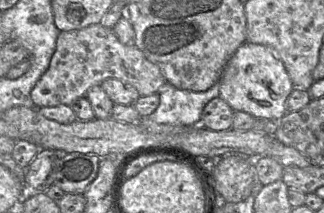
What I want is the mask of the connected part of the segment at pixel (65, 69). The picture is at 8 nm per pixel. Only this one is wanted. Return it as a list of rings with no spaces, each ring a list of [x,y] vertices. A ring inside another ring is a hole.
[[[100,23],[73,31],[60,31],[56,48],[46,72],[32,89],[30,96],[34,108],[71,105],[86,96],[90,88],[106,79],[118,79],[137,89],[140,97],[158,94],[166,83],[160,68],[146,59],[135,45],[122,44],[113,29]]]

